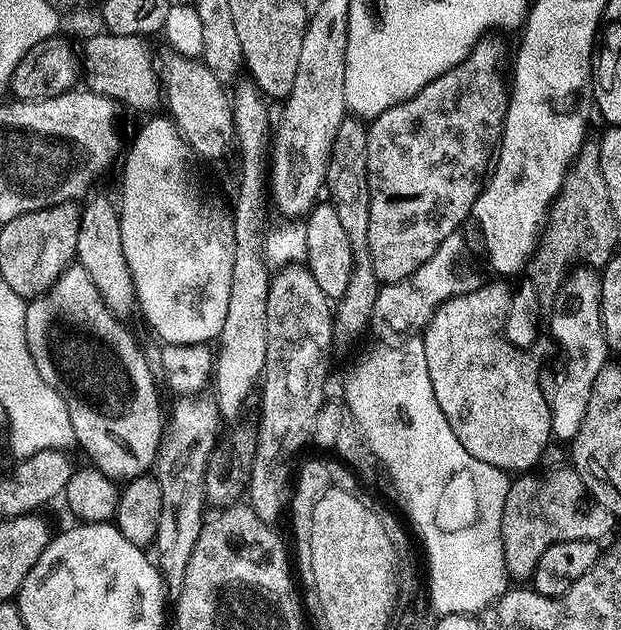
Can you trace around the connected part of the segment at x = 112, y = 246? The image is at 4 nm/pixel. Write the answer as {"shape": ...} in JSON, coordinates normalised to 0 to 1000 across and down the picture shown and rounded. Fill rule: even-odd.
{"shape":[[[153,308],[135,322],[138,327],[129,329],[130,360],[122,414],[134,425],[140,425],[140,432],[147,432],[147,444],[153,444],[153,457],[159,457],[172,489],[179,489],[185,500],[203,502],[201,498],[211,497],[214,490],[222,490],[224,475],[219,451],[214,448],[214,433],[205,419],[205,406],[198,406],[195,341],[184,316],[180,321],[163,308]]]}

